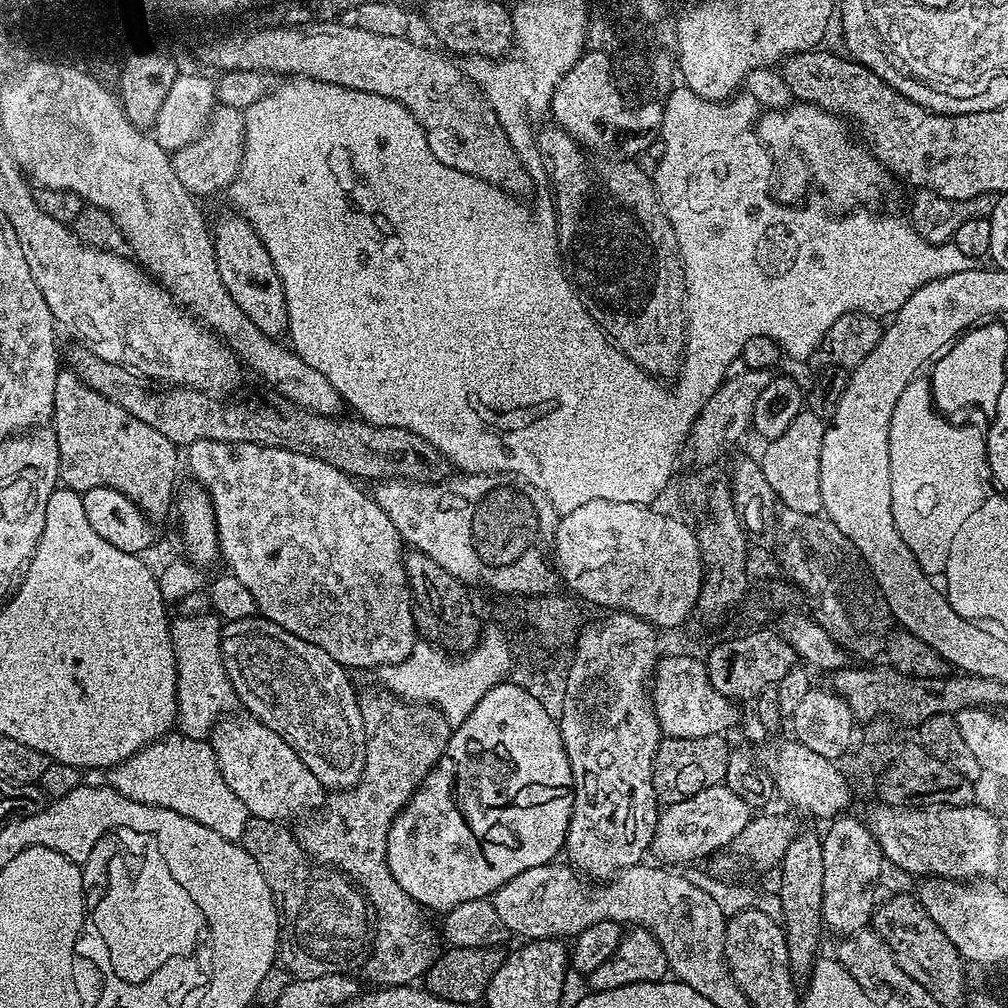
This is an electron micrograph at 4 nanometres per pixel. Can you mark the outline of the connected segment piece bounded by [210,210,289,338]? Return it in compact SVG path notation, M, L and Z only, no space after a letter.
M227 210L211 225L212 245L218 260L218 274L222 274L222 286L230 290L230 298L238 302L242 314L262 330L262 334L280 338L289 331L288 306L282 286L280 271L274 266L271 251L254 230L245 216L239 211Z

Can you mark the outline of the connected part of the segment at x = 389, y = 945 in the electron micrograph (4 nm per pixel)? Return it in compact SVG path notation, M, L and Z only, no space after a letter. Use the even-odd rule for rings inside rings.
M376 688L361 691L358 696L366 730L366 762L363 776L354 787L343 789L339 794L333 795L336 797L333 800L331 797L326 804L328 813L321 820L310 821L301 832L298 832L298 839L309 858L317 864L326 864L329 868L344 873L363 892L364 899L370 905L370 912L374 917L374 931L370 955L362 965L362 972L365 972L376 986L408 986L419 981L429 966L436 961L438 932L424 920L425 913L420 904L414 902L414 898L410 898L410 894L406 894L402 886L395 881L386 858L386 842L392 819L404 809L406 794L415 792L417 786L426 778L426 774L430 774L438 758L442 758L450 735L450 725L447 718L432 705L413 704L392 695L387 690Z

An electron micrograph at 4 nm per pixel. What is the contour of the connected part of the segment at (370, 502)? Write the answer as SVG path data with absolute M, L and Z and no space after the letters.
M199 439L187 445L188 468L193 472L200 487L208 491L210 502L214 506L214 518L218 530L218 544L223 563L228 563L227 571L250 594L254 594L254 602L259 615L264 619L282 626L290 634L326 650L330 658L343 664L349 670L355 668L379 669L381 666L395 666L398 662L407 660L412 653L412 647L418 642L416 619L412 613L412 595L408 589L408 579L404 573L404 552L398 530L394 530L394 522L386 518L386 510L378 506L371 495L368 496L359 488L357 481L347 472L330 466L330 462L319 460L306 454L298 454L280 447L258 446L256 443L218 442L214 439Z

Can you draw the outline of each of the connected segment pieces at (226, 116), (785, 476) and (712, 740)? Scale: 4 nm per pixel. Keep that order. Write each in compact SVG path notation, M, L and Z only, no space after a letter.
M225 104L212 109L212 117L204 128L204 133L190 146L171 153L174 174L178 174L182 186L197 198L211 192L231 189L244 157L244 113L241 109Z
M802 411L779 438L767 441L764 456L759 457L762 474L784 508L798 510L798 514L819 516L822 512L822 485L818 482L818 466L822 462L822 438L826 421L818 414Z
M723 735L702 738L661 739L654 758L654 790L657 801L667 806L682 802L698 790L724 783L730 744Z

